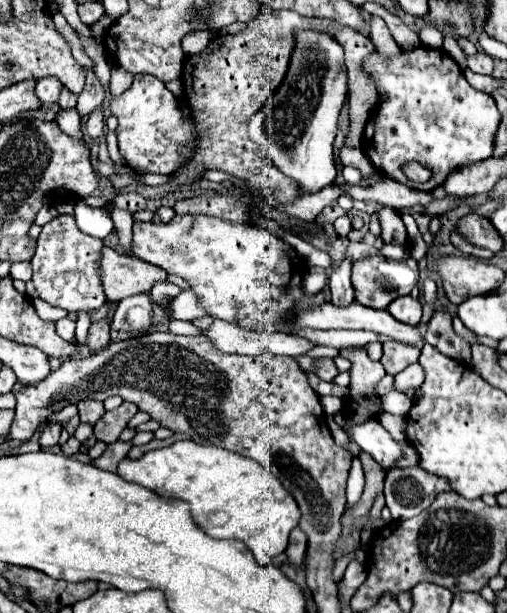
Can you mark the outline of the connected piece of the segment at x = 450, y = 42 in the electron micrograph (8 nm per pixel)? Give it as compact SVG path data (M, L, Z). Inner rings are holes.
M447 37L447 39L443 41L443 49L445 49L445 53L447 53L449 57L453 57L453 59L459 63L459 67L461 67L461 69L465 69L465 53L461 51L461 47L457 45L457 41L455 41L455 39Z

